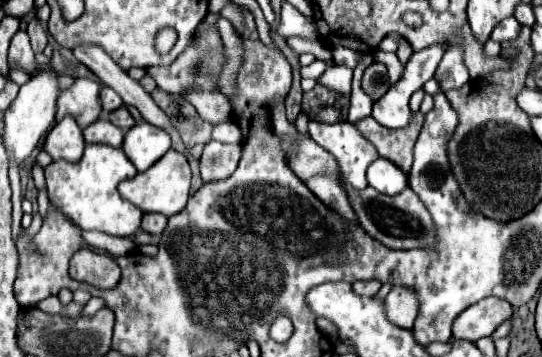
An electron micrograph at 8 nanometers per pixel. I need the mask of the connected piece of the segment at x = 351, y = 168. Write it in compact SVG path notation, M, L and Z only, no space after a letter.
M309 122L309 135L321 147L335 156L345 181L362 190L366 188L366 168L378 158L374 146L366 142L354 124Z

